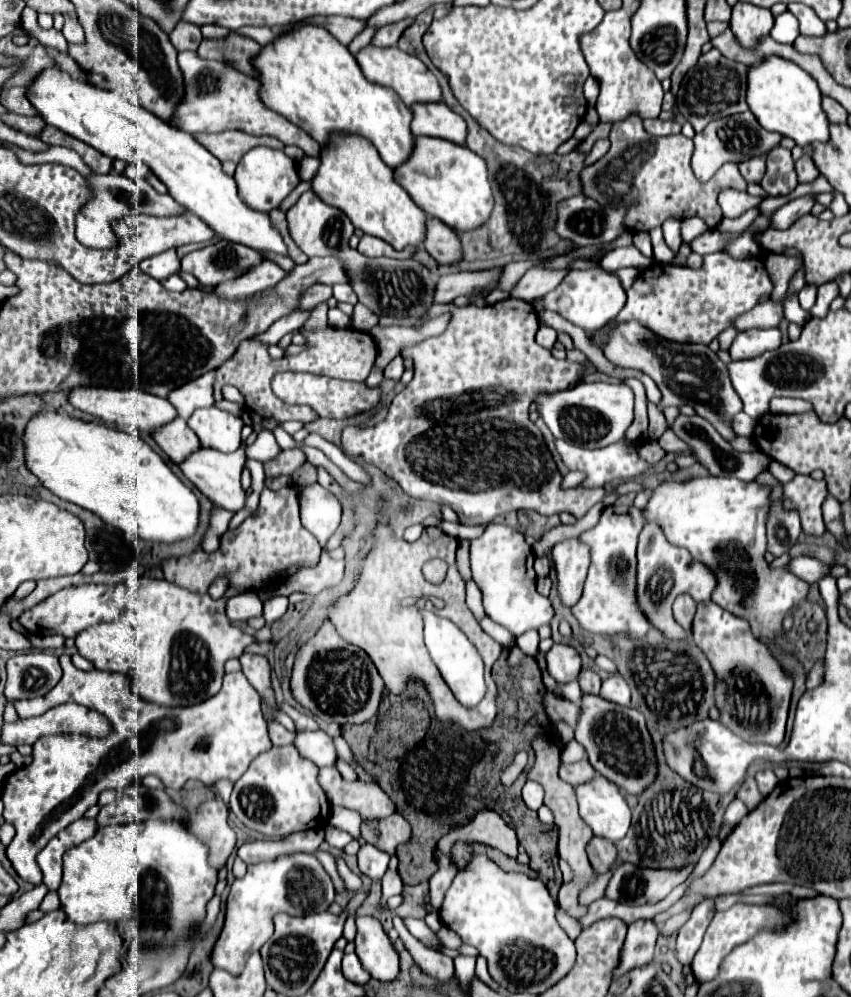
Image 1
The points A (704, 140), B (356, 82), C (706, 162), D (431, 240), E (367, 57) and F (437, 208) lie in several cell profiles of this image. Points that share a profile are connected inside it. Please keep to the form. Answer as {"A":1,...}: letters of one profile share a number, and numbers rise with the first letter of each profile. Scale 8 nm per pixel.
{"A":1,"B":2,"C":1,"D":3,"E":4,"F":5}

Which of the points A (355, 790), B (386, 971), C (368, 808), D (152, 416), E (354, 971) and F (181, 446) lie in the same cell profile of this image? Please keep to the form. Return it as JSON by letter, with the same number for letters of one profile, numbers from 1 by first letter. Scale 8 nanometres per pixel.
{"A":1,"B":2,"C":1,"D":3,"E":4,"F":5}

